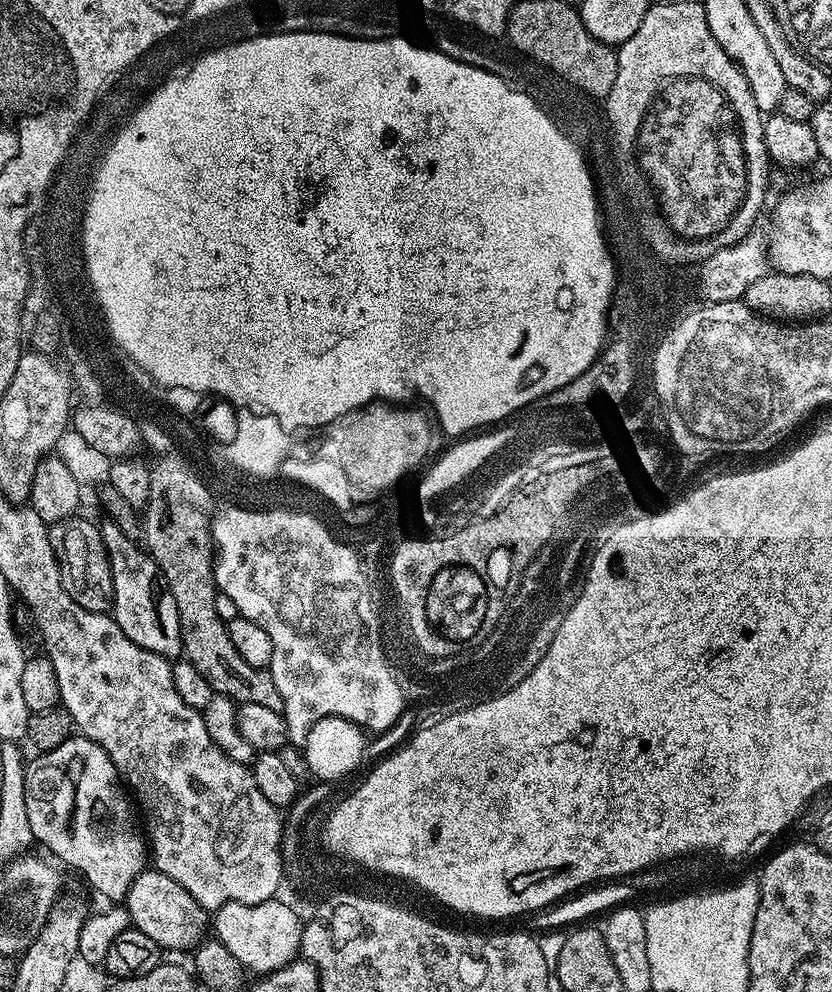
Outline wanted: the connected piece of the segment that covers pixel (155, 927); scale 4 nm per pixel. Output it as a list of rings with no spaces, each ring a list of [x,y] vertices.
[[[145,870],[134,878],[126,897],[126,911],[131,927],[154,938],[161,950],[168,948],[195,949],[205,939],[204,927],[209,927],[210,916],[203,906],[174,878],[155,870]]]

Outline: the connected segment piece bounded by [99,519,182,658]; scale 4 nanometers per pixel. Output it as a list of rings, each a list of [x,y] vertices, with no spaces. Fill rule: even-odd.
[[[105,519],[103,523],[99,525],[99,530],[112,567],[114,598],[111,615],[116,625],[122,634],[126,634],[126,638],[130,638],[130,642],[165,658],[179,657],[182,645],[178,606],[174,606],[174,594],[170,594],[164,577],[160,575],[160,568],[147,551],[129,538],[114,521]]]

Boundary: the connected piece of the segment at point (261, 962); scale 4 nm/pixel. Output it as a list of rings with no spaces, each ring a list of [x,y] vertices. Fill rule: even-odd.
[[[273,898],[257,904],[230,902],[223,904],[214,912],[215,939],[225,944],[226,949],[234,954],[234,958],[244,970],[253,974],[265,974],[278,970],[297,959],[300,950],[300,933],[302,920],[288,904],[279,904]]]

